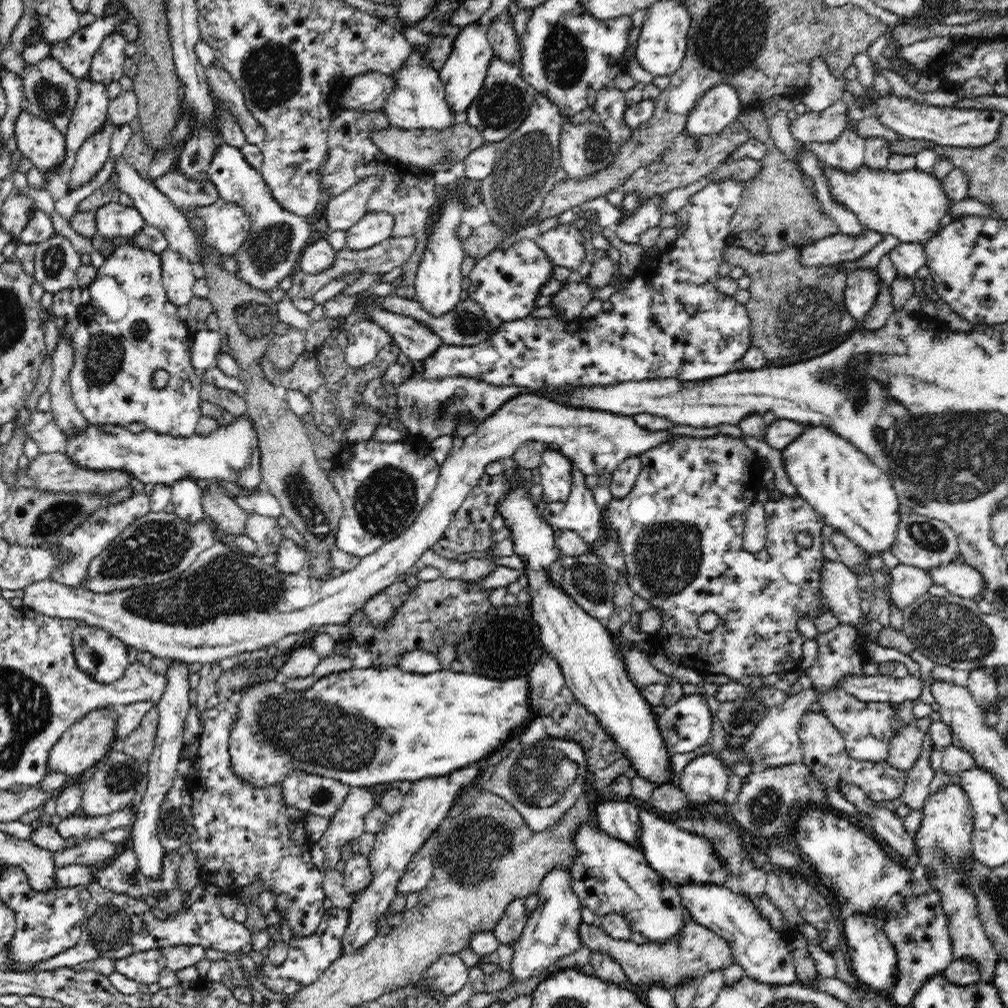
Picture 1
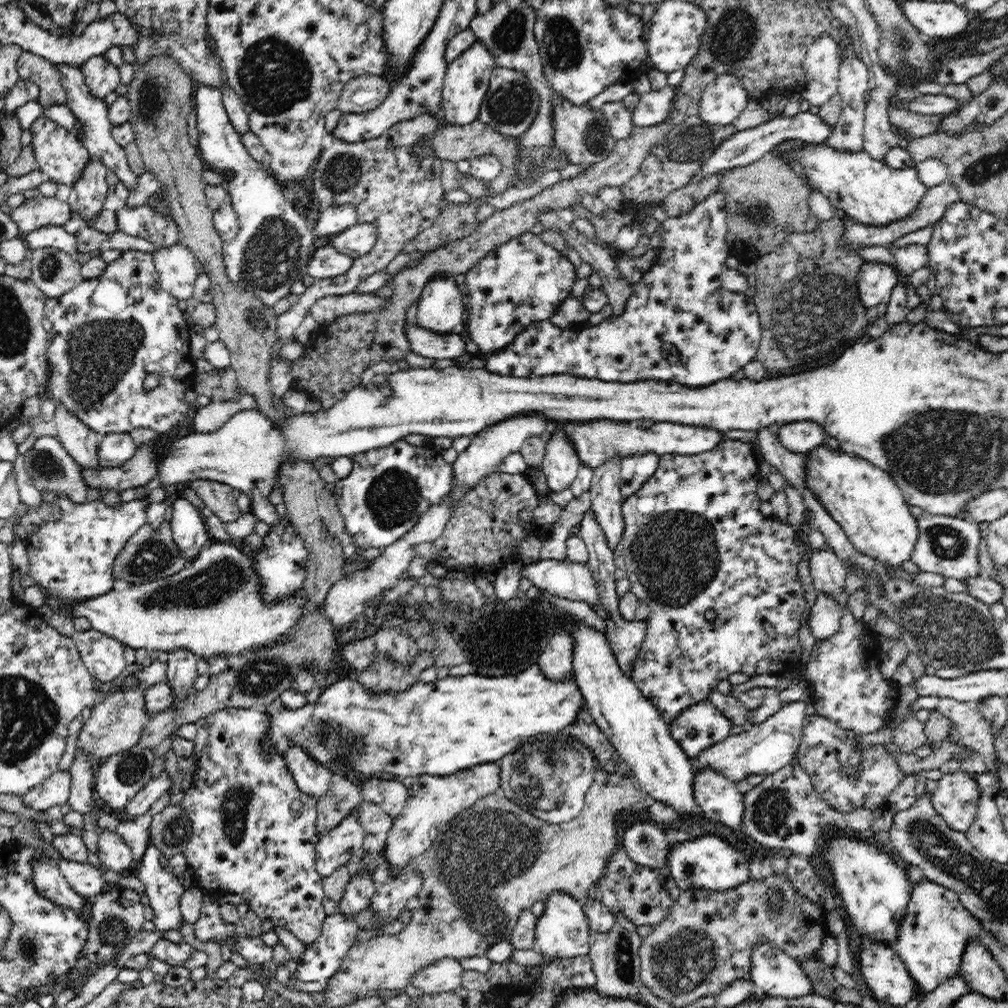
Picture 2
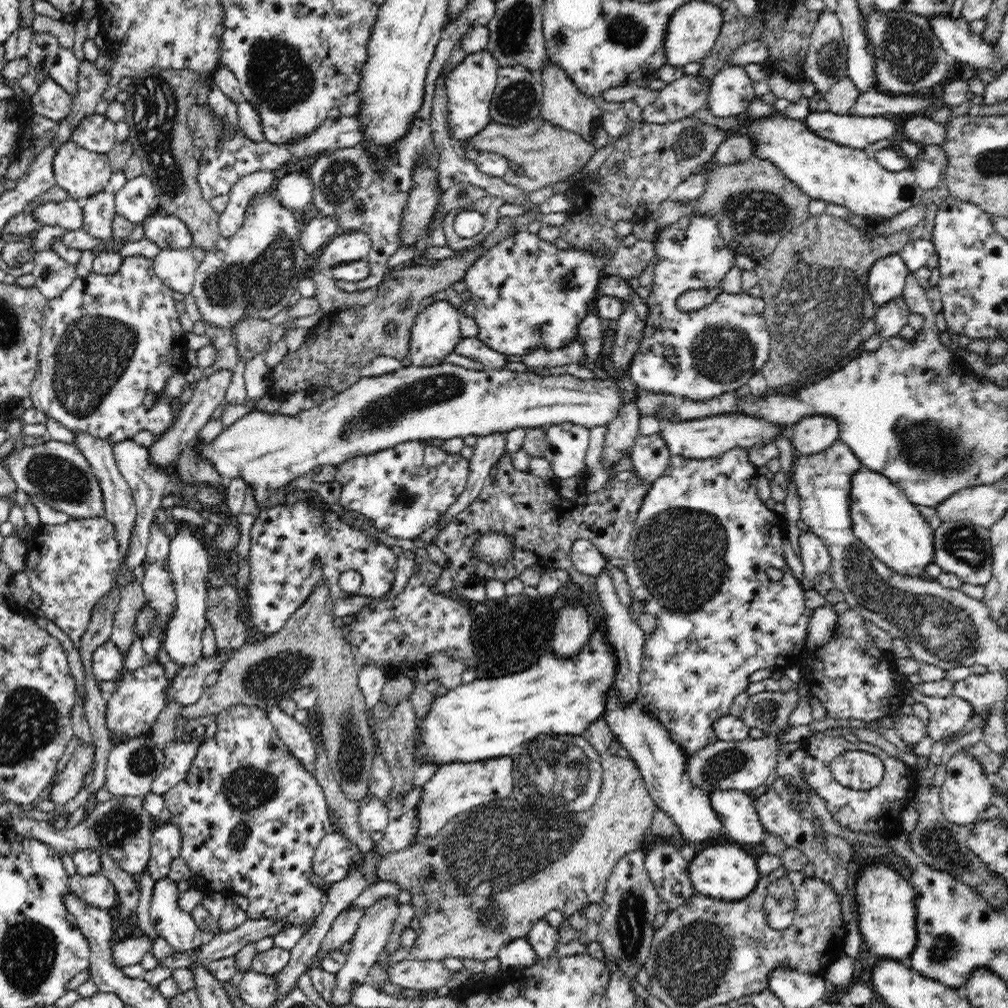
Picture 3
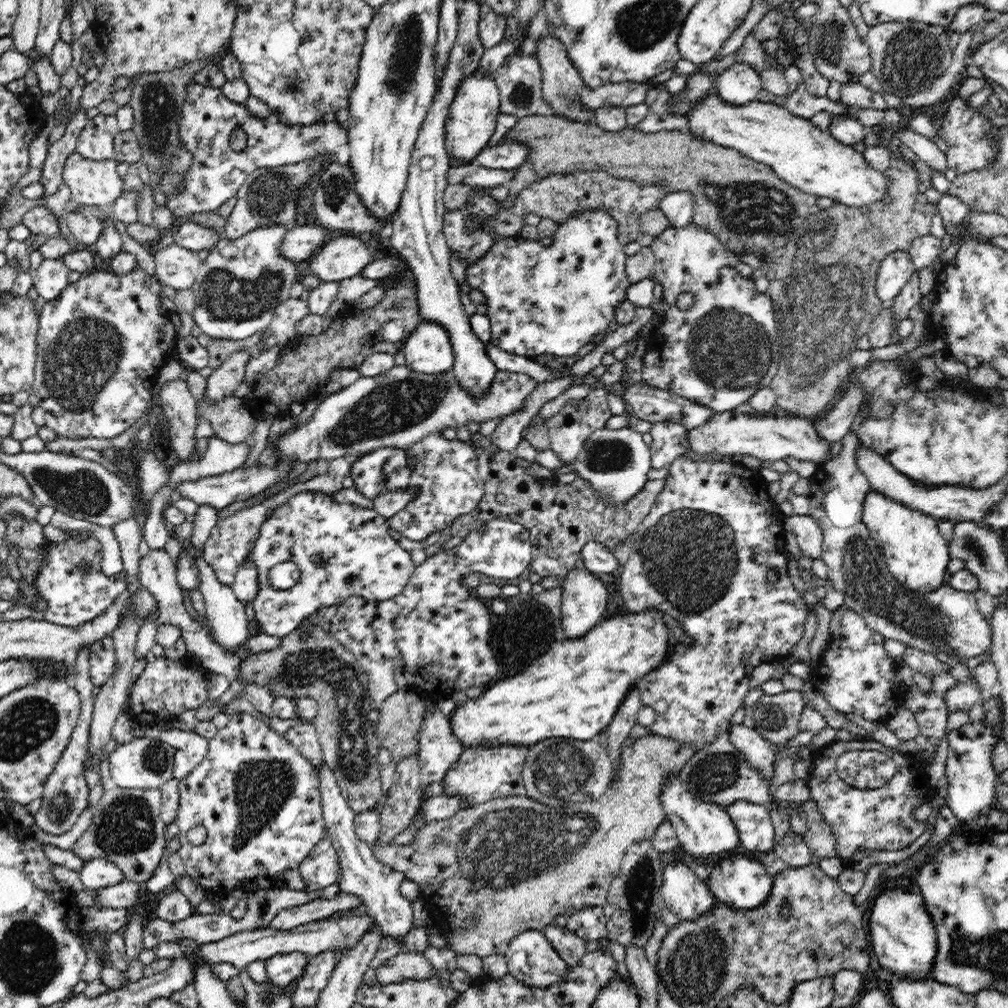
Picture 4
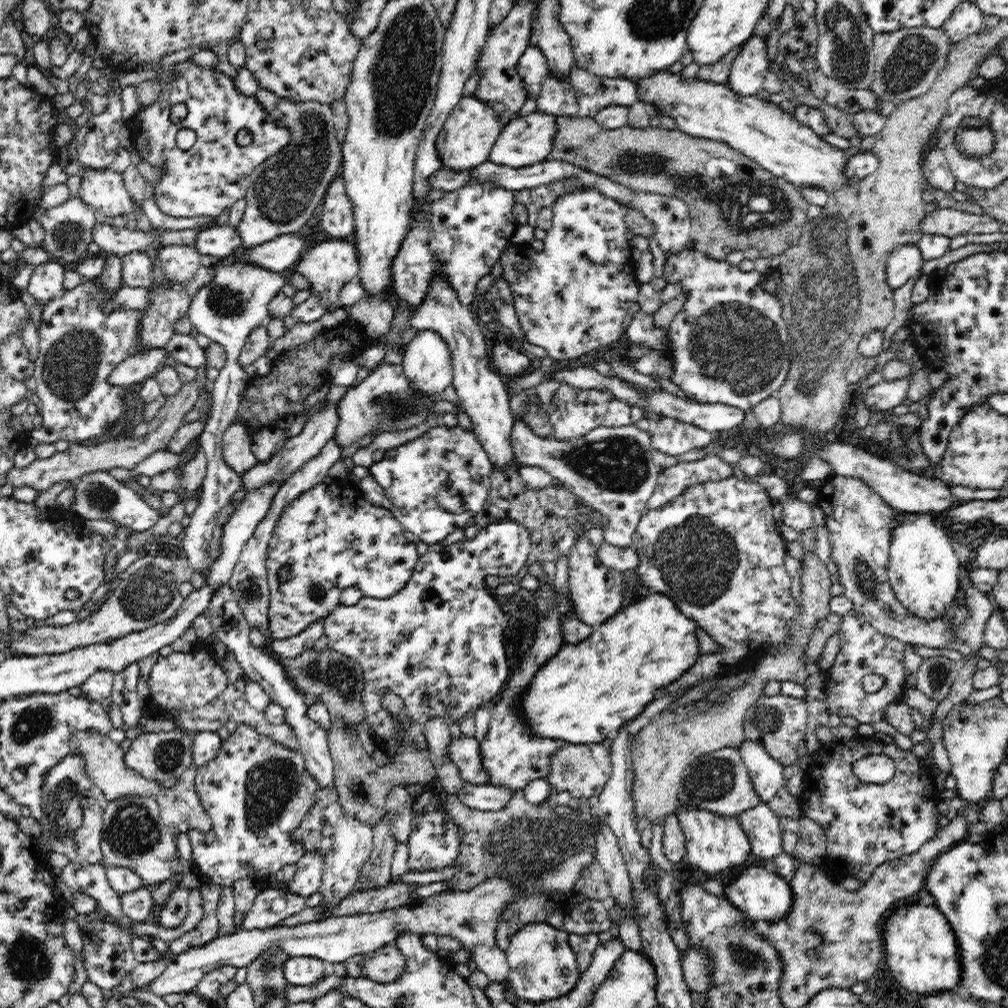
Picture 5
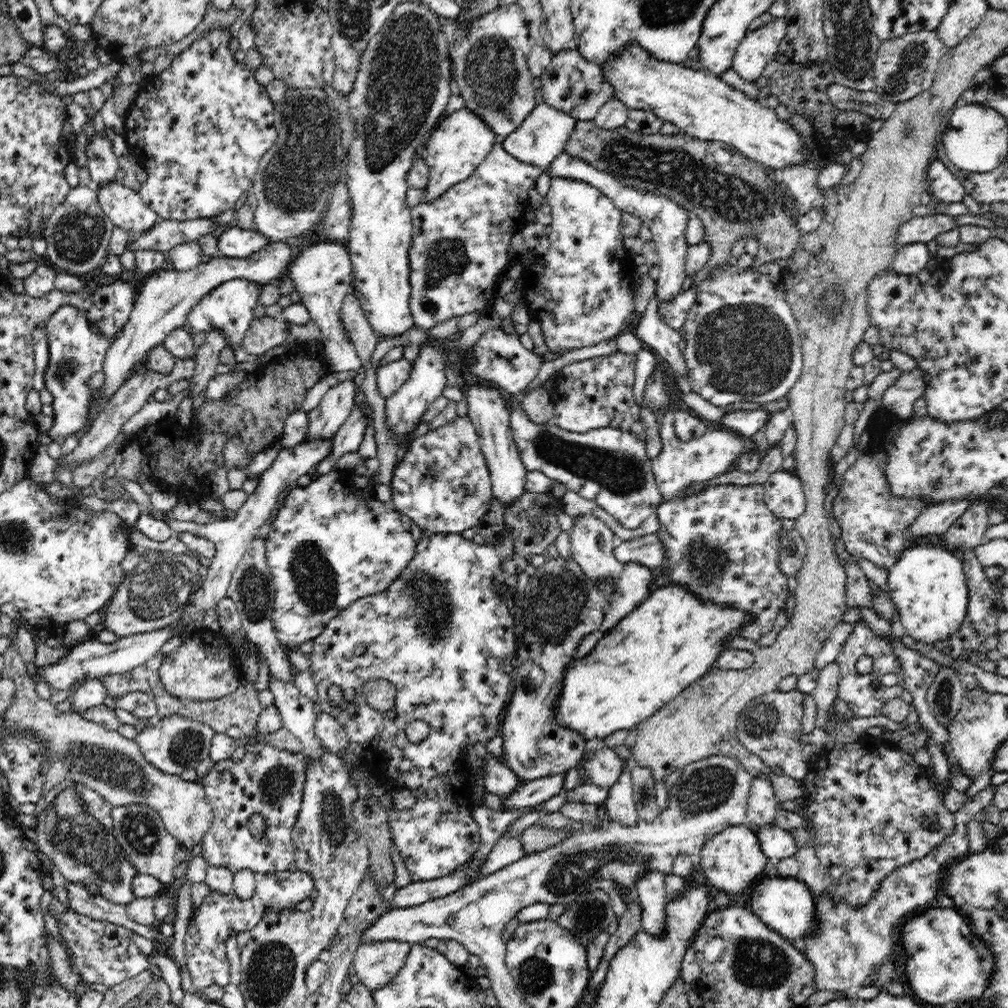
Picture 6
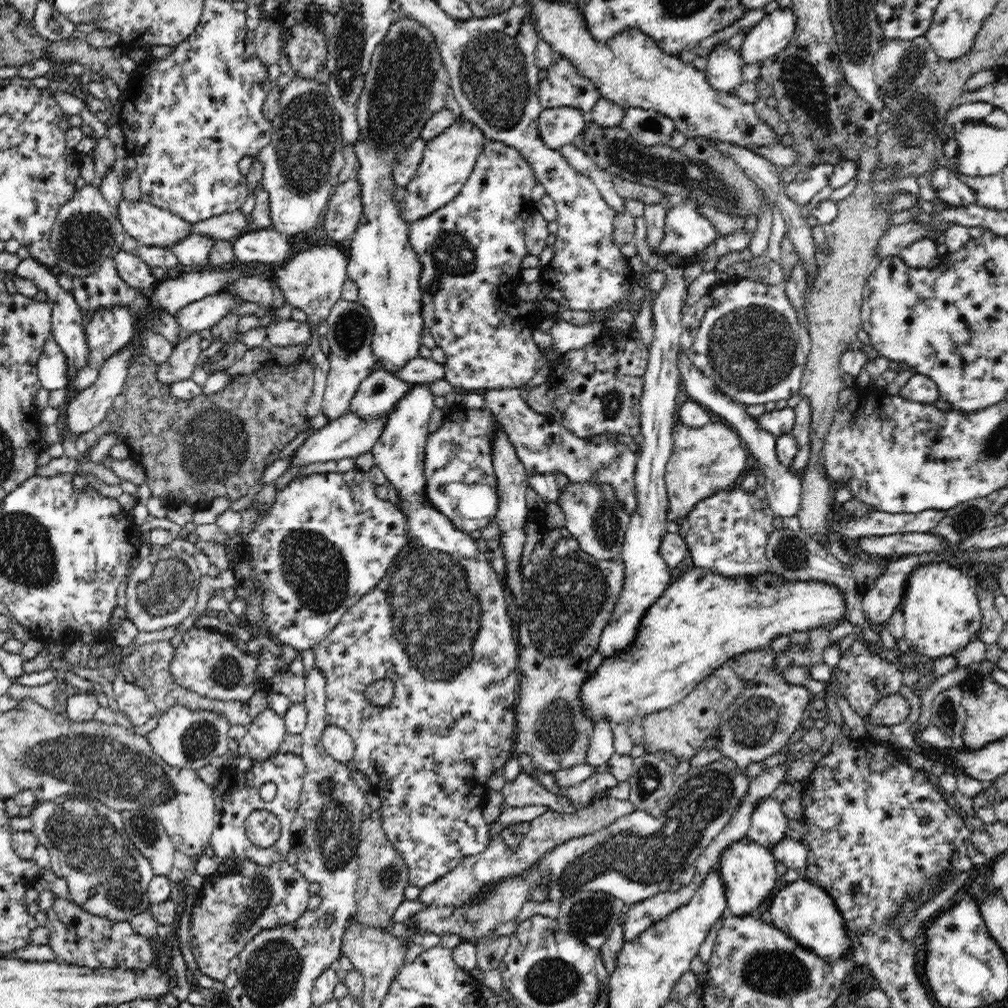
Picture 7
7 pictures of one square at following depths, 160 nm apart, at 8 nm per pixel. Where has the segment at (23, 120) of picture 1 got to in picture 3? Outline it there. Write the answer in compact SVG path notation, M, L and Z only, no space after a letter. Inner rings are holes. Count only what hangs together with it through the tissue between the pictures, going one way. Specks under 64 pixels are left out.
M58 136L51 139L55 146L53 170L56 185L82 201L98 190L110 188L112 176L110 160L106 153L94 153L78 146L74 139L58 143Z

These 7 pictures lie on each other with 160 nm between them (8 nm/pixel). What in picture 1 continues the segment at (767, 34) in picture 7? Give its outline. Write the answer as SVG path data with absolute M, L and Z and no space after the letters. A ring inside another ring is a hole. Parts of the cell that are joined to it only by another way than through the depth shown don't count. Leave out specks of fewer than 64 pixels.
M717 84L698 100L688 114L685 134L692 138L719 134L737 121L742 107L734 87Z

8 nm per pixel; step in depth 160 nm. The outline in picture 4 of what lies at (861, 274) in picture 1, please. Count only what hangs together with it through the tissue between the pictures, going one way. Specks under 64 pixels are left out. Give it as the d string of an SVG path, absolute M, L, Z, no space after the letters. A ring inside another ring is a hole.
M896 251L880 262L876 274L876 295L885 305L900 294L905 284L908 284L914 274L912 257L908 251Z

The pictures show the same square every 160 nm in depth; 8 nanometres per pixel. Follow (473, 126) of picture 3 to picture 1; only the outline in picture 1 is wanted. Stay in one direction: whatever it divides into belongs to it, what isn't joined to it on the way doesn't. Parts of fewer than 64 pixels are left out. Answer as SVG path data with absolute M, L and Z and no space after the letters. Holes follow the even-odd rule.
M483 18L468 23L456 34L452 42L450 56L438 70L441 78L446 101L454 113L465 112L478 96L492 58L493 48L487 37L487 25Z

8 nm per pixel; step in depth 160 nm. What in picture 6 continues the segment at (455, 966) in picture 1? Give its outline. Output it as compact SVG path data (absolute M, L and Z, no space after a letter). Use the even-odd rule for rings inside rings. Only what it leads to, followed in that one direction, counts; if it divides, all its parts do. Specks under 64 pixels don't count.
M398 940L359 944L353 954L352 970L366 988L378 990L401 971L410 946L410 943Z

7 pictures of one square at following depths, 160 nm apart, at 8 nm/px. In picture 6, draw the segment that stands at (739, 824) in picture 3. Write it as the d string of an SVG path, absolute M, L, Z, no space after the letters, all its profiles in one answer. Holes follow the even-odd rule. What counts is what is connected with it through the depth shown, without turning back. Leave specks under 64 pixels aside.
M774 822L764 824L764 826L756 826L754 834L758 837L760 849L768 861L772 859L780 861L795 855L797 852L798 848L796 848L791 833L780 828Z

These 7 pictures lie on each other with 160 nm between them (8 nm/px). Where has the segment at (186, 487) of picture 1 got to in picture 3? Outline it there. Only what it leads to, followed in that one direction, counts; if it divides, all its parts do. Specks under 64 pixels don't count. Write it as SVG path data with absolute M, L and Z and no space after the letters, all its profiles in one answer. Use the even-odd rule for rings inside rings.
M187 522L177 524L174 538L171 538L168 550L168 565L171 577L174 578L176 607L173 618L168 623L164 638L164 649L180 668L196 664L202 657L202 634L208 626L206 619L207 579L210 572L210 550L200 538L195 536L194 529Z

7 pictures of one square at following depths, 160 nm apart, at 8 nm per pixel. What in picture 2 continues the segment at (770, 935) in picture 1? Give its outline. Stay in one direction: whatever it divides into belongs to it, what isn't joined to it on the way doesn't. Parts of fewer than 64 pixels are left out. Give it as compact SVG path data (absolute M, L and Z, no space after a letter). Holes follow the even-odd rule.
M770 942L752 946L750 981L756 991L778 998L798 998L812 992L812 983L798 961Z

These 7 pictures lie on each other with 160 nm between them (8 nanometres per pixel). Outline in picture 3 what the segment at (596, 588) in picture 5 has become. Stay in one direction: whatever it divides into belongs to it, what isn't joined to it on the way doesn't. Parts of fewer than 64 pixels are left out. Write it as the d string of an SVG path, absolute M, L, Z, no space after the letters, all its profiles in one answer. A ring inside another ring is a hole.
M566 606L560 610L555 622L550 654L559 660L578 656L590 640L592 628L588 625L588 612L582 606Z

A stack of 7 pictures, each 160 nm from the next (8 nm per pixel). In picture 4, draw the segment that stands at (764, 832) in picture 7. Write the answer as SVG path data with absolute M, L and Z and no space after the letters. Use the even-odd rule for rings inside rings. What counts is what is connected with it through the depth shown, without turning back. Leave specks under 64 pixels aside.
M744 724L730 726L727 736L728 743L751 762L751 766L761 770L761 774L768 781L774 776L772 762L774 762L774 754L779 750L779 744L766 740L758 731Z

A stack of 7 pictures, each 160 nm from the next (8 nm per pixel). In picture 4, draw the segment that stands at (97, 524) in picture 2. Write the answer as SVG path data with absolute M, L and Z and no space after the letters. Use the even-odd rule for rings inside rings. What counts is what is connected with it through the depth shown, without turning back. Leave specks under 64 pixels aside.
M68 530L68 537L54 542L44 554L32 586L46 602L44 619L51 624L66 626L78 630L82 624L88 624L98 618L127 590L127 584L121 578L110 578L102 569L92 565L96 556L103 556L102 543L93 532ZM82 648L78 652L77 660L75 661L75 673L70 677L69 684L73 686L80 697L81 716L79 717L78 725L74 728L74 733L70 737L70 742L67 744L66 750L62 753L60 760L54 767L52 774L44 785L43 797L41 798L41 807L34 815L35 824L38 828L54 836L64 834L70 830L84 808L88 806L88 792L86 781L84 781L84 760L88 752L88 735L90 731L91 717L93 714L93 706L95 696L92 694L92 684L89 669L89 648Z

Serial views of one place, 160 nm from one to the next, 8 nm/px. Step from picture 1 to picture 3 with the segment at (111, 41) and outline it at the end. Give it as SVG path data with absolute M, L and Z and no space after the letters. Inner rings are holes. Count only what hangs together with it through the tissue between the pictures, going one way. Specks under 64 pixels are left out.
M81 61L77 78L76 96L73 96L73 106L70 116L55 129L58 143L71 139L73 129L88 116L94 115L97 104L104 98L110 88L111 76L108 70L98 69L92 61Z

